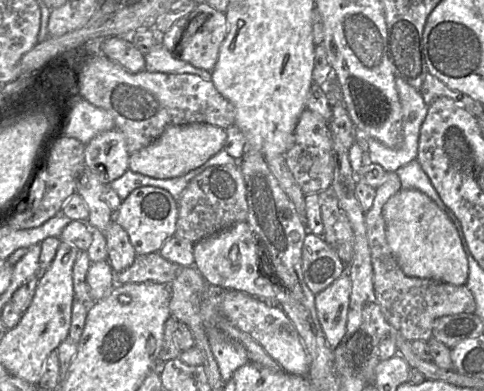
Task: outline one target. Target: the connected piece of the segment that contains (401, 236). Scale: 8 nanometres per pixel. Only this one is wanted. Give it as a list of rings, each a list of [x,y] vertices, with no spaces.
[[[402,188],[383,206],[386,239],[401,270],[410,277],[427,278],[452,285],[465,285],[468,260],[459,234],[438,205],[426,194]]]

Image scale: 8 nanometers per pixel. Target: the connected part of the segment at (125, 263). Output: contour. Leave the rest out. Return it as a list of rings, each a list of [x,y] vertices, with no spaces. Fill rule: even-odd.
[[[112,221],[105,231],[107,243],[107,261],[114,273],[129,268],[136,259],[136,252],[127,232],[116,222]]]

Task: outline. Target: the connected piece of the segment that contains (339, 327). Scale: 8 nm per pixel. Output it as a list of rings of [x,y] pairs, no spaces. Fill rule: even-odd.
[[[343,273],[331,285],[315,295],[317,317],[325,339],[332,349],[339,346],[346,333],[351,280]]]

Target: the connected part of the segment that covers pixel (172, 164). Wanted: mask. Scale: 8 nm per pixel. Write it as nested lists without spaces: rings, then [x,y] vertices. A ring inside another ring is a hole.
[[[211,124],[170,125],[151,144],[129,155],[129,170],[156,179],[183,176],[221,151],[226,137],[223,128]]]

